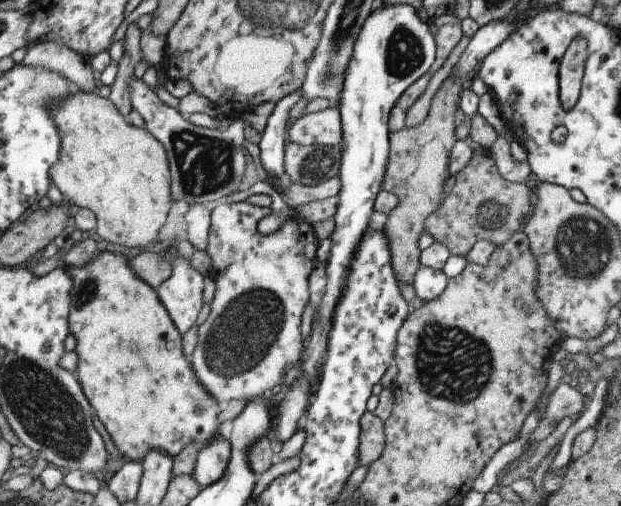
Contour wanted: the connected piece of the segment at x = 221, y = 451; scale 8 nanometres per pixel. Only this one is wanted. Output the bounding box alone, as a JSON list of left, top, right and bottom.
[193,435,231,489]

